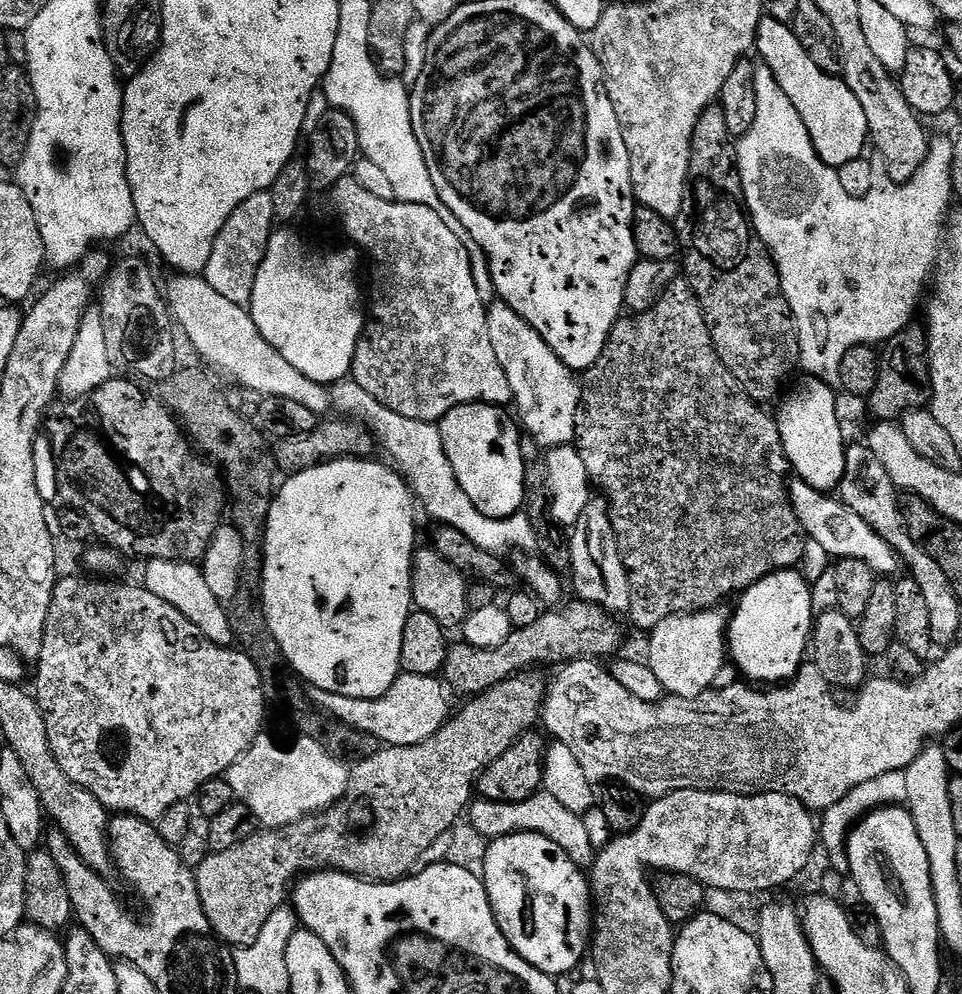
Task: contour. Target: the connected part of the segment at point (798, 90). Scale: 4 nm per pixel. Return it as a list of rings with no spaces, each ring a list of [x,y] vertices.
[[[765,15],[761,19],[754,48],[757,53],[760,51],[759,59],[768,67],[770,74],[774,74],[778,86],[782,86],[782,94],[794,102],[794,110],[798,110],[802,122],[806,122],[810,142],[818,158],[835,169],[846,166],[846,162],[861,159],[865,155],[864,147],[867,149],[870,144],[866,113],[844,79],[820,70],[806,54],[805,47],[798,42],[791,27],[773,16]]]

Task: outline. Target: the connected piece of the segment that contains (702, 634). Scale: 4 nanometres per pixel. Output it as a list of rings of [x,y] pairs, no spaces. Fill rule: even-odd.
[[[724,610],[689,612],[686,616],[671,616],[651,629],[646,662],[654,670],[658,682],[670,696],[694,698],[709,691],[726,664],[726,633],[729,613]]]

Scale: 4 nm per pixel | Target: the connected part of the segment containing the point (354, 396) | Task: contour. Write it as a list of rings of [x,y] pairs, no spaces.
[[[351,378],[339,380],[328,388],[328,402],[333,409],[337,408],[344,418],[355,418],[372,431],[376,443],[389,456],[397,472],[404,477],[404,483],[412,490],[419,507],[433,516],[437,525],[454,527],[466,534],[471,542],[486,551],[507,554],[511,548],[532,550],[536,547],[534,530],[530,526],[527,515],[507,516],[505,520],[495,520],[479,512],[466,498],[466,490],[458,482],[454,470],[450,466],[450,458],[446,458],[446,446],[442,446],[442,434],[439,423],[418,418],[402,418],[402,414],[394,414],[386,406],[379,404],[374,397],[366,394],[362,386]]]

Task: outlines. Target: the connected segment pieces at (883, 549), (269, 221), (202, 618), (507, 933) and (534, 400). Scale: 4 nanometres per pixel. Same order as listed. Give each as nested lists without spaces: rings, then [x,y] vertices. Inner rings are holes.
[[[792,478],[787,481],[788,501],[794,506],[794,514],[802,526],[805,537],[812,540],[831,558],[866,562],[881,577],[888,578],[891,572],[901,571],[902,561],[896,551],[887,544],[850,506],[846,506],[835,495],[816,491],[802,479]]]
[[[269,191],[246,198],[246,202],[242,202],[242,206],[238,206],[238,210],[226,218],[226,226],[222,226],[210,250],[210,262],[202,273],[210,286],[222,294],[222,298],[235,304],[251,305],[254,278],[258,278],[258,266],[262,266],[262,258],[266,254],[266,246],[276,223]]]
[[[150,560],[143,568],[142,584],[150,590],[150,594],[158,594],[162,602],[170,602],[170,606],[174,606],[174,610],[178,610],[178,614],[182,614],[210,642],[223,648],[233,647],[234,637],[228,621],[228,609],[218,598],[214,598],[214,588],[206,586],[204,573],[195,563]]]
[[[533,832],[495,837],[486,850],[483,882],[502,934],[523,960],[553,978],[579,969],[590,948],[590,880],[558,842]]]
[[[493,302],[487,309],[490,343],[494,346],[494,354],[498,354],[506,382],[510,382],[514,408],[520,411],[518,420],[523,431],[533,436],[544,450],[572,444],[576,438],[581,389],[572,369],[562,363],[558,354],[546,346],[538,330],[534,330],[534,326],[523,320],[509,304]]]

